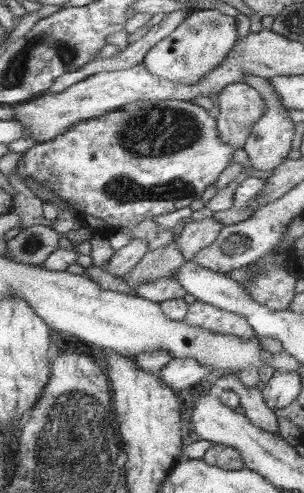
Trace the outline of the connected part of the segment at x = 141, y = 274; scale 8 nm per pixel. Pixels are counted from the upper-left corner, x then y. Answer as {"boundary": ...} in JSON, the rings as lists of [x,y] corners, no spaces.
{"boundary":[[[176,238],[170,242],[168,246],[162,246],[161,248],[156,248],[155,250],[150,250],[147,252],[147,254],[143,255],[142,261],[137,264],[134,268],[132,268],[125,276],[117,276],[122,277],[127,284],[130,286],[135,286],[139,283],[154,281],[163,277],[169,277],[174,274],[174,270],[181,266],[186,260],[186,258],[178,251],[177,245],[176,245]]]}

